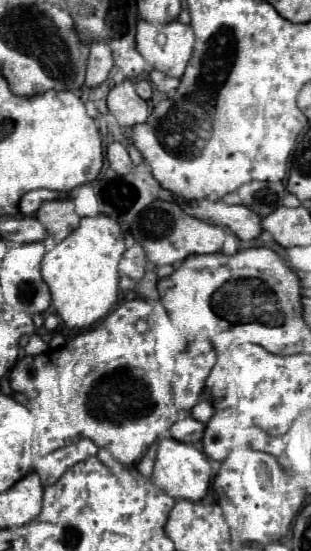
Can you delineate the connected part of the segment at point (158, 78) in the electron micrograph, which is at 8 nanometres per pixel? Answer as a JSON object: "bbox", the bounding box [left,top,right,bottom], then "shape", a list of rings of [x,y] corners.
{"bbox":[148,69,178,91],"shape":[[[150,69],[148,71],[148,79],[156,85],[156,89],[158,91],[174,91],[176,87],[178,87],[178,79],[174,79],[174,77],[168,77],[166,73],[162,73],[162,71],[158,71],[158,69]]]}

